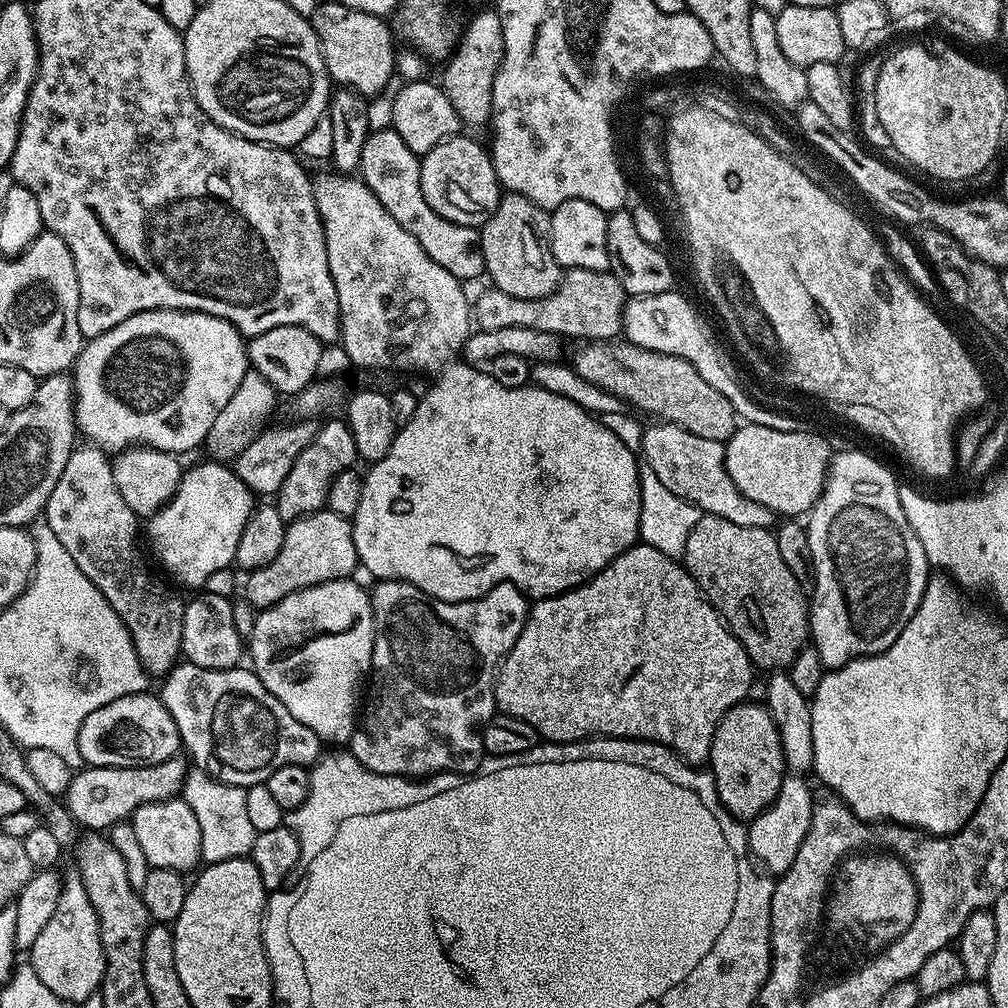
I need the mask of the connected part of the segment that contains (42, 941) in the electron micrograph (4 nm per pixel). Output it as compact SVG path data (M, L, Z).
M79 875L63 877L58 910L54 910L54 918L46 922L42 934L34 938L30 956L30 966L34 974L38 974L38 978L42 978L46 985L46 990L50 990L58 998L69 1000L73 1006L79 1006L83 1000L99 993L100 984L104 981L100 923Z

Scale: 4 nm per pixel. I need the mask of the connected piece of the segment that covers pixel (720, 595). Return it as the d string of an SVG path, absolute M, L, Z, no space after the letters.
M701 515L699 522L690 530L690 538L686 538L682 563L699 586L704 599L720 613L721 620L736 635L736 640L744 647L757 669L787 669L795 661L800 649L809 643L809 601L798 586L794 574L786 570L776 537L769 529L738 526L735 522L726 522L726 518Z

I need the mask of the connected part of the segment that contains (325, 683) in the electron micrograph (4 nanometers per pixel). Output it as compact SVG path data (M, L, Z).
M355 579L335 580L334 582L322 582L318 586L310 586L298 590L294 594L290 594L286 598L282 598L274 606L257 611L256 621L254 622L254 630L251 637L246 640L246 648L252 652L252 664L256 676L264 683L266 690L270 690L270 694L274 694L274 698L278 698L278 702L282 702L282 706L286 706L286 710L290 710L290 714L294 714L294 718L298 718L298 722L302 722L302 726L310 726L310 730L314 730L314 734L320 736L321 741L332 743L332 746L344 746L352 739L353 732L358 727L358 704L356 708L356 691L360 688L360 683L365 683L366 677L369 675L372 666L372 647L374 646L374 638L376 637L376 627L374 626L374 614L372 613L372 598L369 589L363 588L360 584L355 584Z

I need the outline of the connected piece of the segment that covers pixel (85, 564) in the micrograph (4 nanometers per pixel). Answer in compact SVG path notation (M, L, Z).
M91 442L73 448L42 516L62 546L70 550L74 562L78 562L78 570L102 590L106 602L114 606L118 618L122 618L126 630L130 630L134 650L138 650L145 672L152 678L167 676L182 656L185 601L148 569L140 553L141 537L140 540L136 537L138 518L134 510L126 506L122 494L118 494L109 453Z

